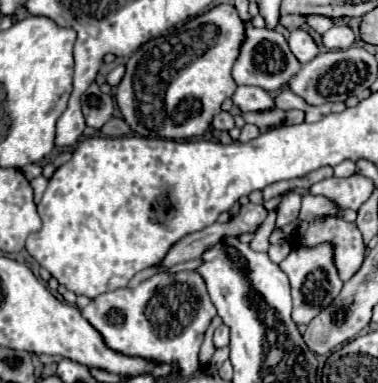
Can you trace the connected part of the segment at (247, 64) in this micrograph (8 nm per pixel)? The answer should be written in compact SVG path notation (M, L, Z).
M249 27L245 29L245 39L241 43L239 57L233 65L233 79L237 85L257 85L265 91L279 91L289 81L289 75L295 75L299 67L301 63L297 63L281 33Z

